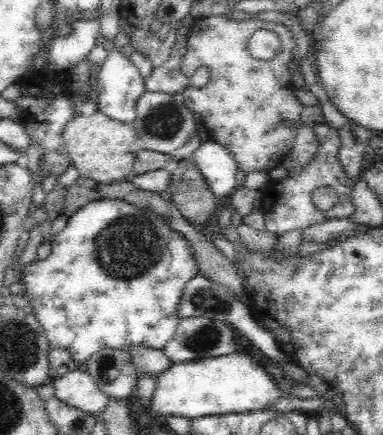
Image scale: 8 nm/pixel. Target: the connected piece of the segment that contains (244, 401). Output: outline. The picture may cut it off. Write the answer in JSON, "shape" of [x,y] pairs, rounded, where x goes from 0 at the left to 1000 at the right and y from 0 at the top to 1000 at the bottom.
{"shape":[[[585,814],[512,830],[452,834],[413,871],[392,933],[413,956],[522,961],[546,954],[632,952],[697,938],[736,910],[700,855],[648,814]]]}

